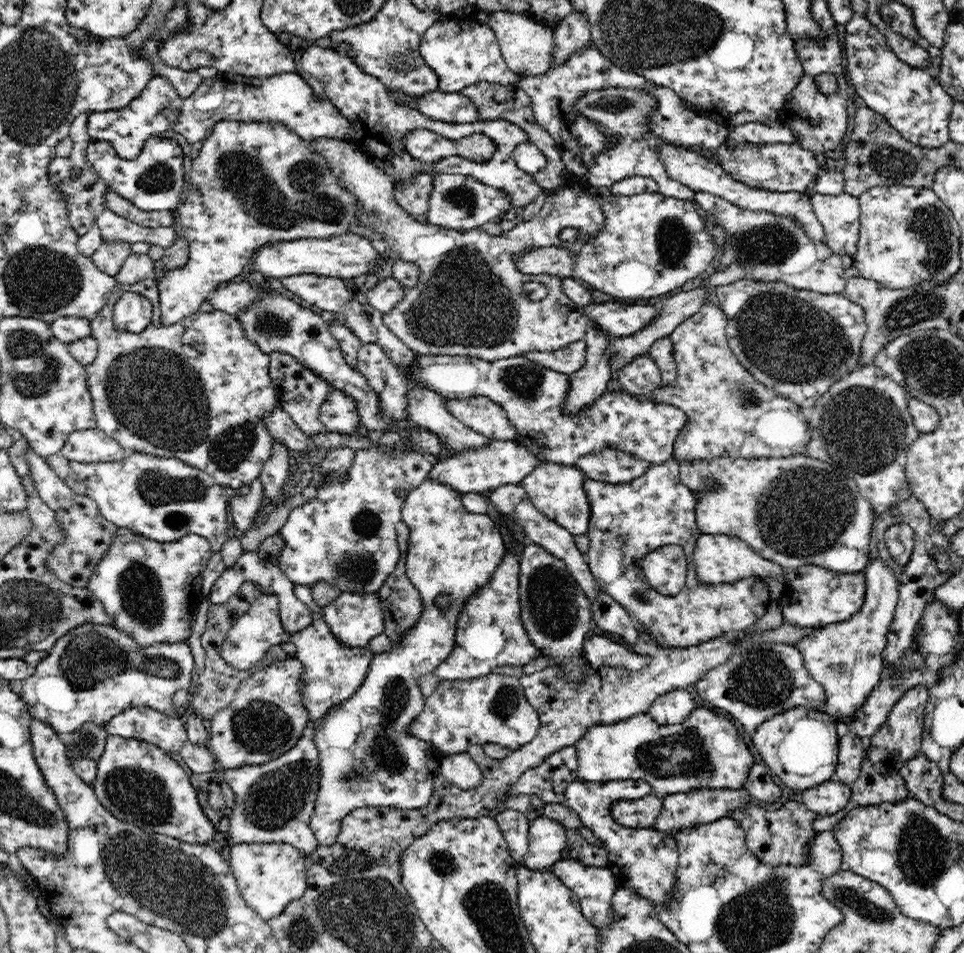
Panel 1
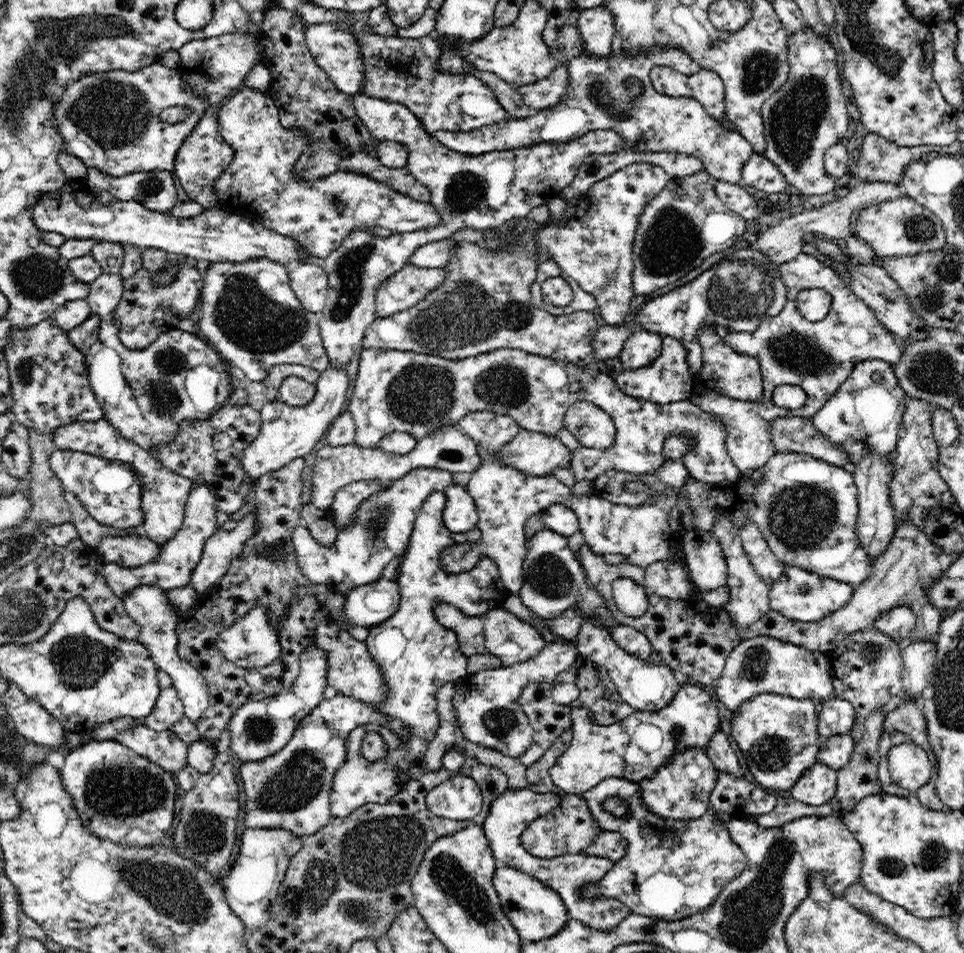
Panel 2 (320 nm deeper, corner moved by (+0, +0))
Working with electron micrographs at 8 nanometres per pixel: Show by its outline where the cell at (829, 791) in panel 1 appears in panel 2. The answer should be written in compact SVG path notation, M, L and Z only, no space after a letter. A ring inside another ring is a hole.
M816 761L791 789L791 796L804 804L827 803L837 789L837 771Z

